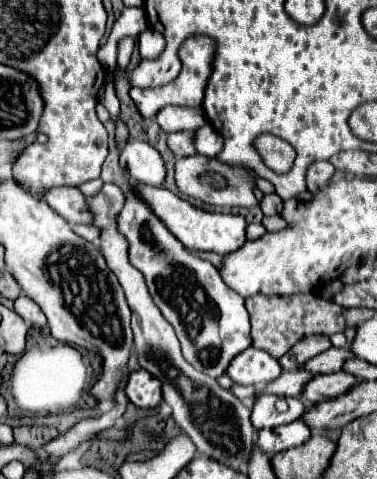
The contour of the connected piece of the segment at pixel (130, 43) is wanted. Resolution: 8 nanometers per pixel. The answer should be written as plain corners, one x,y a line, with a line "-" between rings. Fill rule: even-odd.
131,36
119,40
119,44
117,44
117,62
119,62
121,68
127,68
133,48
135,48
135,40

